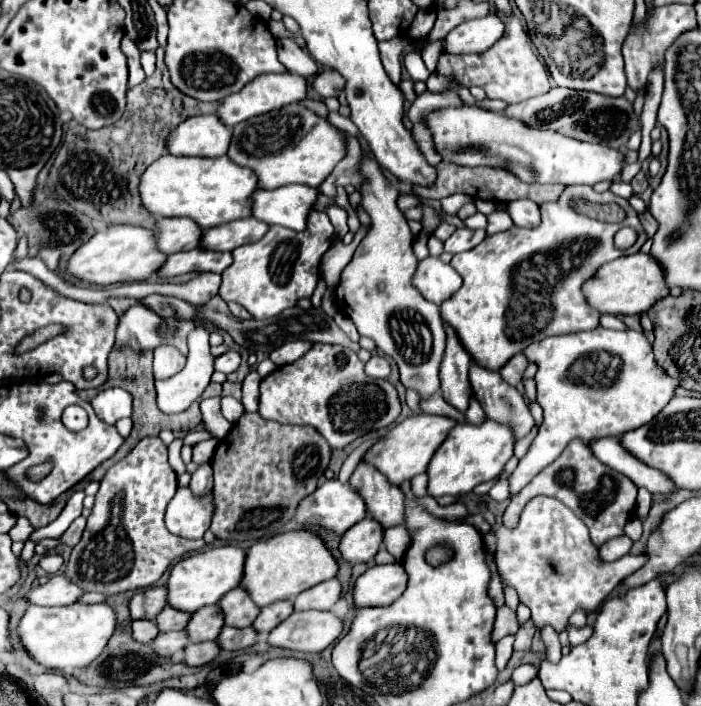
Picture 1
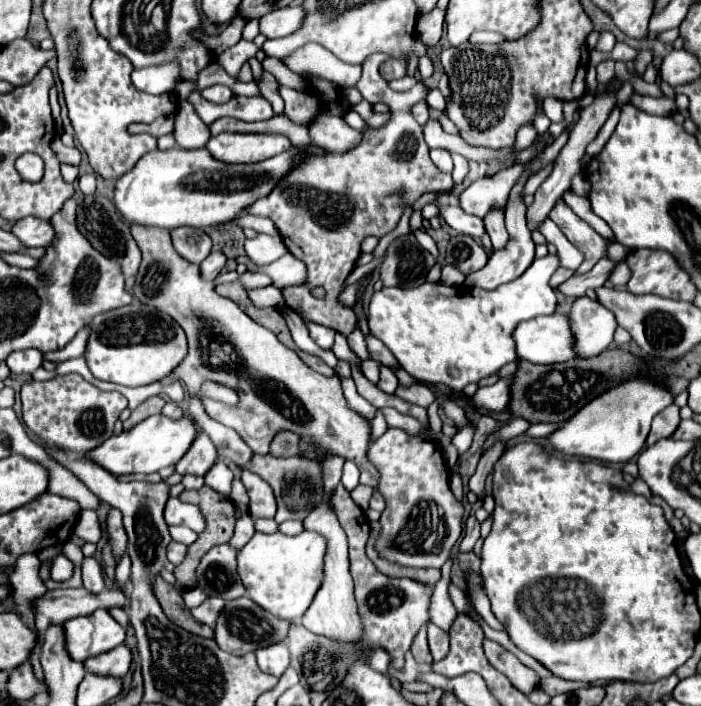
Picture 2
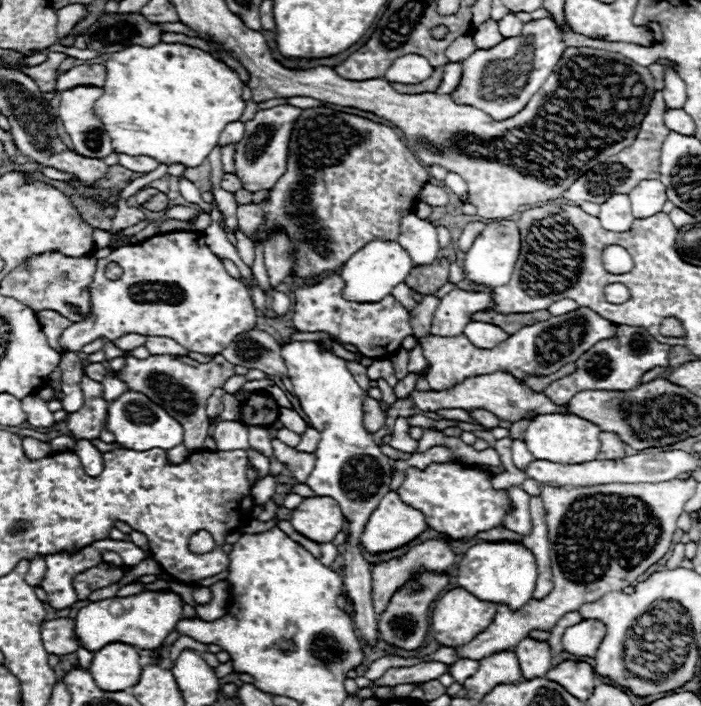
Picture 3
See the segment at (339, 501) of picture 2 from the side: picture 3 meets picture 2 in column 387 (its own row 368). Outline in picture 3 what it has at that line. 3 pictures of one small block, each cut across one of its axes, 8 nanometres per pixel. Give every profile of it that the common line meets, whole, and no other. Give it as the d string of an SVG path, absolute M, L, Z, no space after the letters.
M616 326L616 334L602 342L596 342L582 358L576 362L576 370L560 380L554 380L542 394L546 394L554 404L564 404L568 398L582 390L632 390L636 382L640 382L642 374L654 366L668 364L668 344L660 344L654 340L648 330L640 326Z

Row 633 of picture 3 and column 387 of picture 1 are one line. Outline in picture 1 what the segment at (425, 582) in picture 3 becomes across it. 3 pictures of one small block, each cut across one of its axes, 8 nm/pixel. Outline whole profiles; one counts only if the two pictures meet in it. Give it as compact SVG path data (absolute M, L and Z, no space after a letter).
M314 344L302 358L292 364L276 368L260 382L260 416L280 424L310 424L314 426L330 444L330 448L346 448L356 438L390 426L400 416L400 400L396 388L388 380L376 380L366 376L364 364L358 360L356 352L334 346L334 344Z

